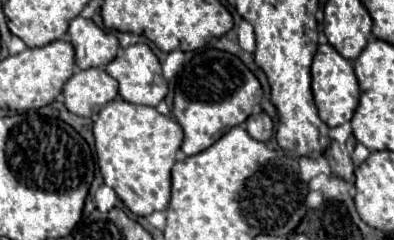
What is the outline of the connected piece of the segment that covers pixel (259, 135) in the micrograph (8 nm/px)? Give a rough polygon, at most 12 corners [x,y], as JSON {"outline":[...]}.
{"outline":[[266,113],[250,115],[246,131],[256,141],[268,141],[274,133]]}

